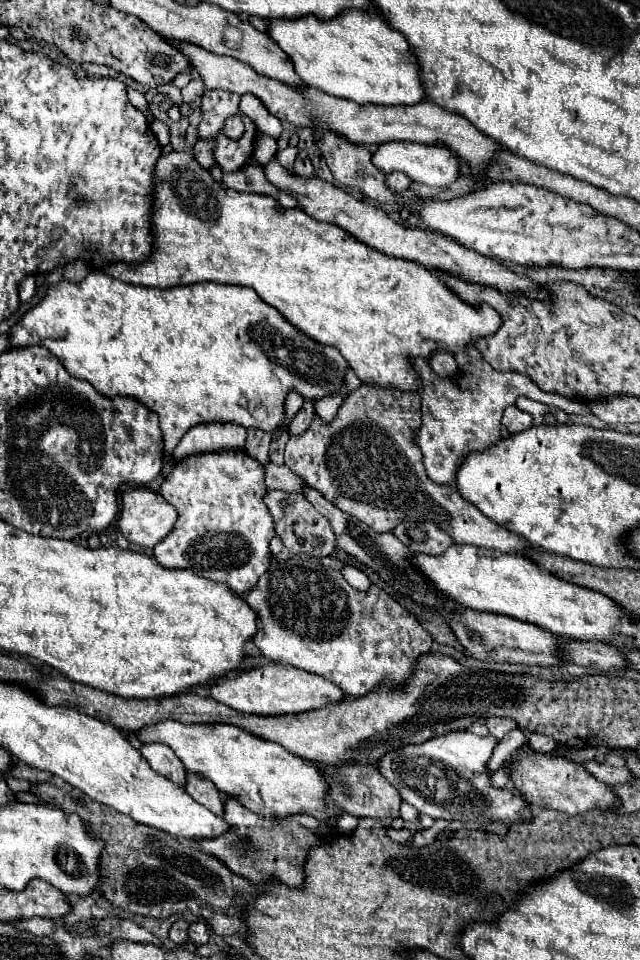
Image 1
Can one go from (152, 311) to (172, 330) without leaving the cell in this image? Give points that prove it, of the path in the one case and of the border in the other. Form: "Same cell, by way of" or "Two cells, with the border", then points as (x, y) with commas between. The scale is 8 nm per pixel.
Same cell, by way of (162, 321)

